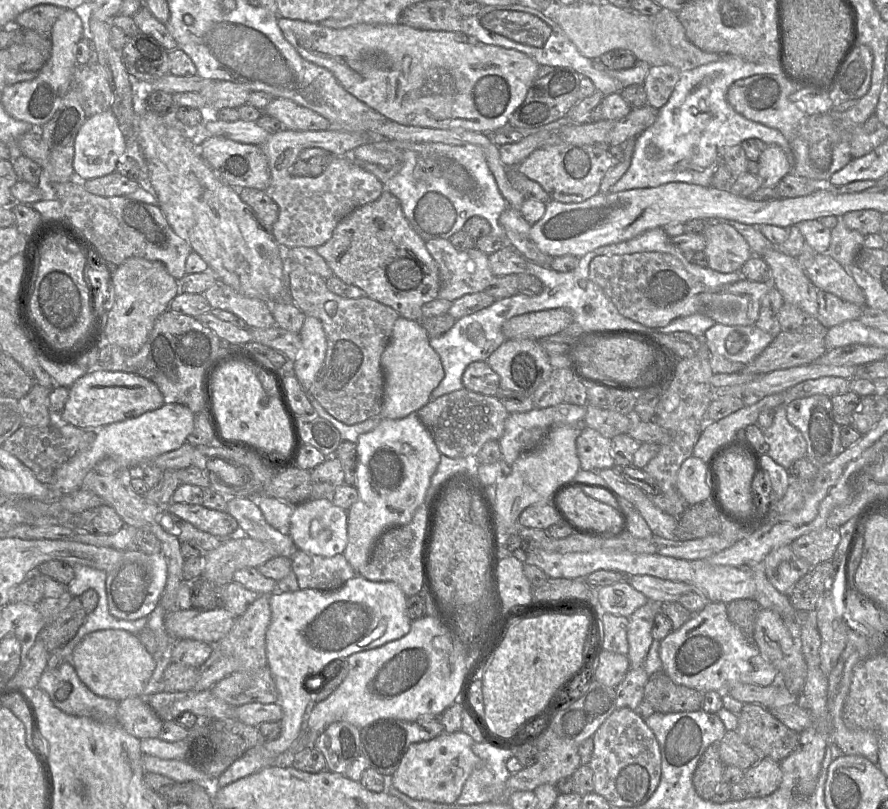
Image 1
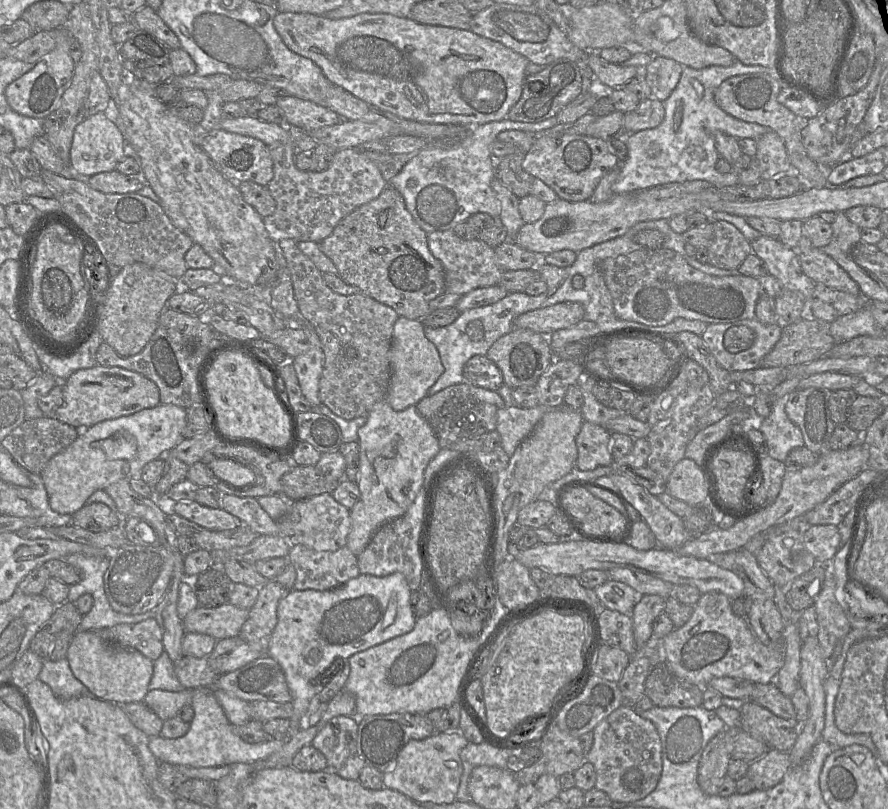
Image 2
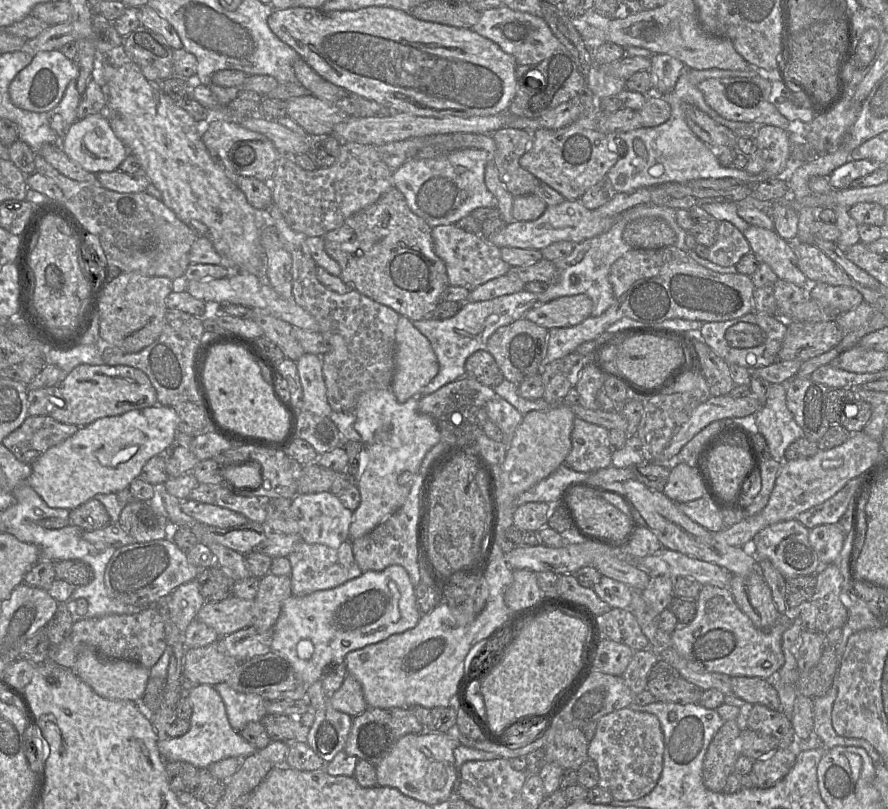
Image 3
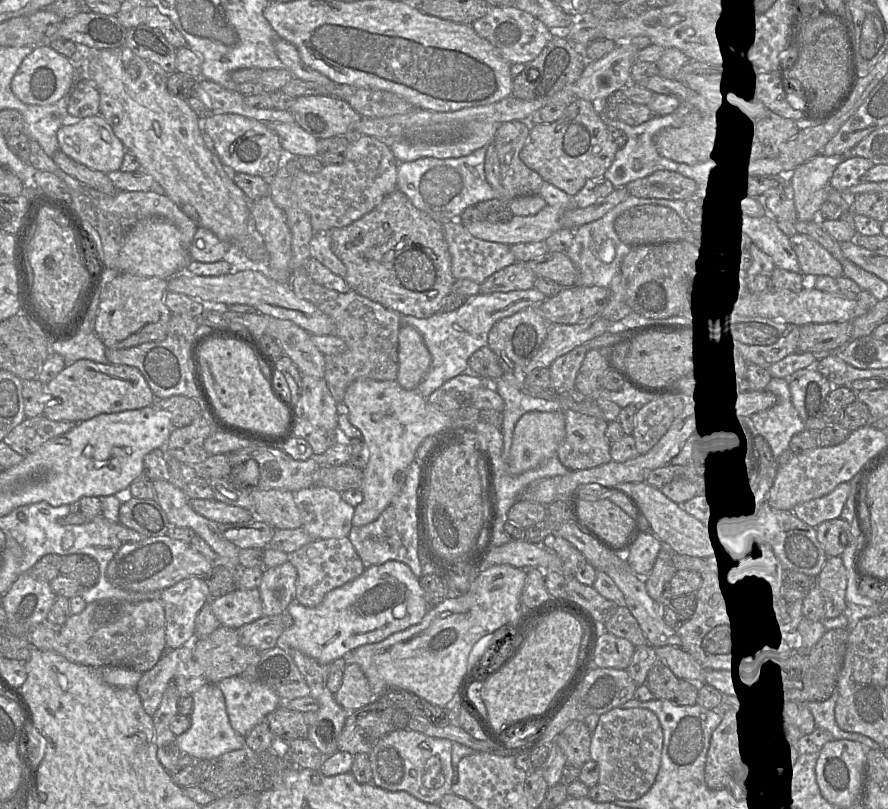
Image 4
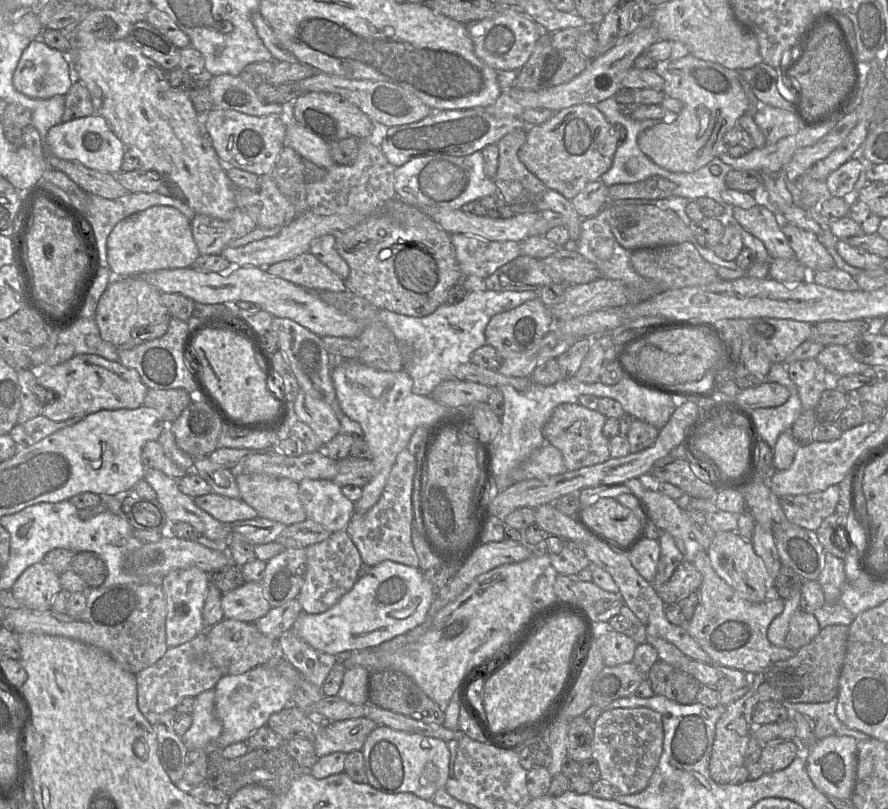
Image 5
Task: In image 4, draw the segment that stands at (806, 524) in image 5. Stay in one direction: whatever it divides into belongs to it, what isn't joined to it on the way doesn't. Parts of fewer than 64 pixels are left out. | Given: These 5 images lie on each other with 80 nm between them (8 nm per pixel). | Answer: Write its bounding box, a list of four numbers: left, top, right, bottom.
[790,482,850,528]

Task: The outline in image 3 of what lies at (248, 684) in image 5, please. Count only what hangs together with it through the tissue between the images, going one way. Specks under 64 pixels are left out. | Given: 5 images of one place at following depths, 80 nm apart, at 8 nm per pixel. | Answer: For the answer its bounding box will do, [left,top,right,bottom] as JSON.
[215,682,267,732]

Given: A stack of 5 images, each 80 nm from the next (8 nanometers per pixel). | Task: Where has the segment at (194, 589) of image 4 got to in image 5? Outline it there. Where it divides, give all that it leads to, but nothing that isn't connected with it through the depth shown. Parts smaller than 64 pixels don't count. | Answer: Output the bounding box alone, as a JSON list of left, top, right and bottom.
[144,568,211,648]

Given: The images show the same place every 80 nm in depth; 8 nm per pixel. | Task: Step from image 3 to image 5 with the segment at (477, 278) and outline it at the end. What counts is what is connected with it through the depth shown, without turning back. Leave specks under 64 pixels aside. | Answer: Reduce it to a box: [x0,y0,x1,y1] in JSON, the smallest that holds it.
[451,234,521,279]

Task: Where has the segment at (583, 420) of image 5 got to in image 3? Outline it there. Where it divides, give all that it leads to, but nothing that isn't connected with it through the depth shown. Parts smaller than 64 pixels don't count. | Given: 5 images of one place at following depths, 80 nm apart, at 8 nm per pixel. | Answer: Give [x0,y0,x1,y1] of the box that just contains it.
[564,417,612,473]

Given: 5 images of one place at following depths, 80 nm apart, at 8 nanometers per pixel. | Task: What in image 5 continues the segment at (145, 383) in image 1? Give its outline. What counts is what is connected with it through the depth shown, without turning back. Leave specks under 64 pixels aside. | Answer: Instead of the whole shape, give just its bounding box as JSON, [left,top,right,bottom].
[36,354,148,422]

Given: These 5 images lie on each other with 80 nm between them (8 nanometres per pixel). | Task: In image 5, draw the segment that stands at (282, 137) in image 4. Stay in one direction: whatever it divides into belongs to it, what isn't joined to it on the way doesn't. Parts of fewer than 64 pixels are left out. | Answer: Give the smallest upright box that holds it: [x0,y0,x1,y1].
[285,122,335,169]

